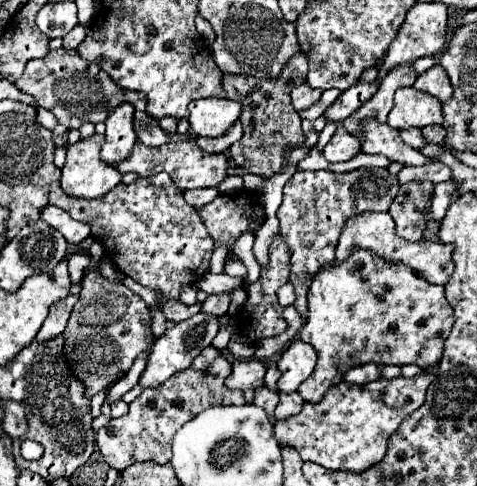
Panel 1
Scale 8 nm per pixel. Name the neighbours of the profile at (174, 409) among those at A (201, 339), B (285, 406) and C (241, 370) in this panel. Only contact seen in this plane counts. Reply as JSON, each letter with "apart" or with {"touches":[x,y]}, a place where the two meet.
{"A":{"touches":[178,372]},"B":"apart","C":{"touches":[227,386]}}

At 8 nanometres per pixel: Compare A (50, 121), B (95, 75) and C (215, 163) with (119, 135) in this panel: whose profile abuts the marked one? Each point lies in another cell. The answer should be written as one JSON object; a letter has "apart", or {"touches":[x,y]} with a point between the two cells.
{"A":"apart","B":{"touches":[132,118]},"C":{"touches":[128,154]}}

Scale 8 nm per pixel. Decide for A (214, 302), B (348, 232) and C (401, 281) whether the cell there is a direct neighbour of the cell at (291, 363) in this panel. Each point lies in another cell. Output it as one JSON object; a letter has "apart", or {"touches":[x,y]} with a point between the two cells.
{"A":"apart","B":"apart","C":{"touches":[315,363]}}

